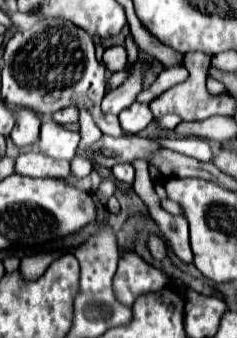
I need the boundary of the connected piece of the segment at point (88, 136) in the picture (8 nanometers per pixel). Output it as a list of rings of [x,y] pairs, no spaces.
[[[80,111],[80,145],[78,145],[78,149],[88,149],[100,137],[102,137],[102,133],[96,127],[92,115],[88,115],[88,111]]]

